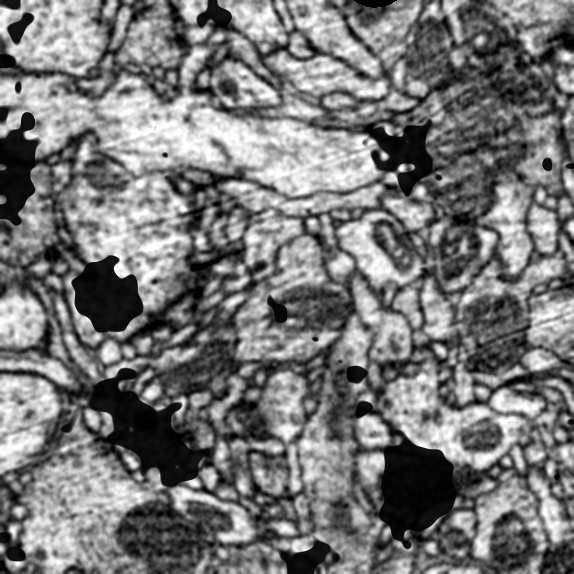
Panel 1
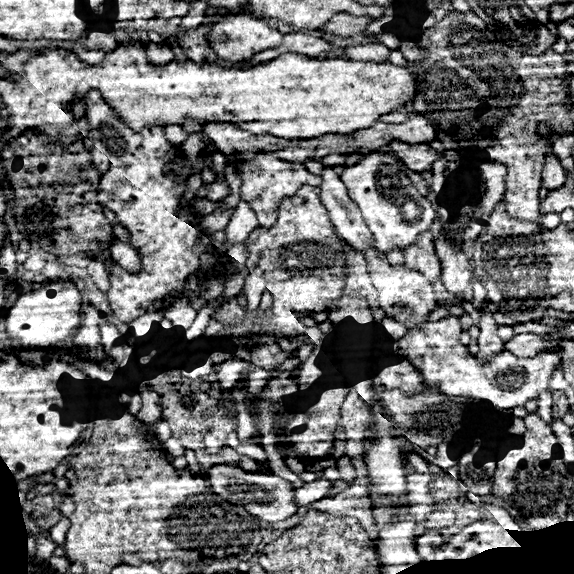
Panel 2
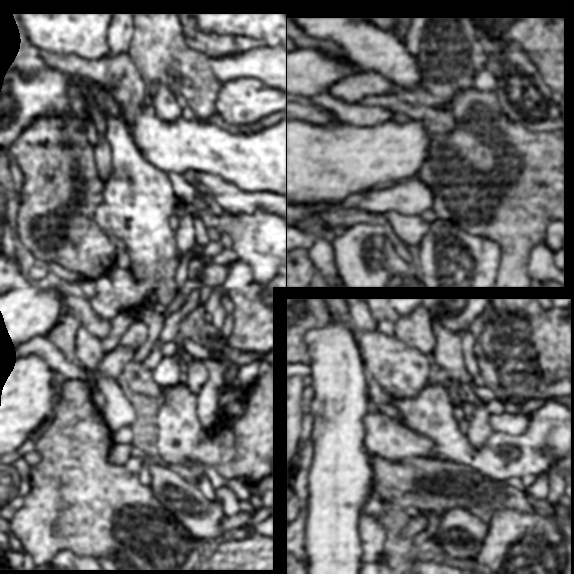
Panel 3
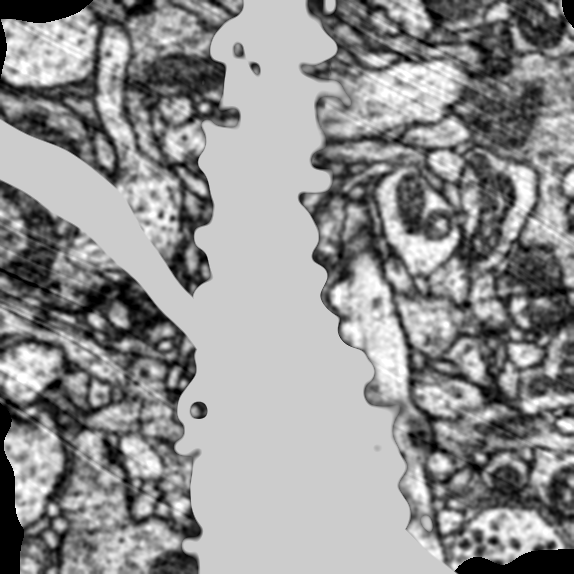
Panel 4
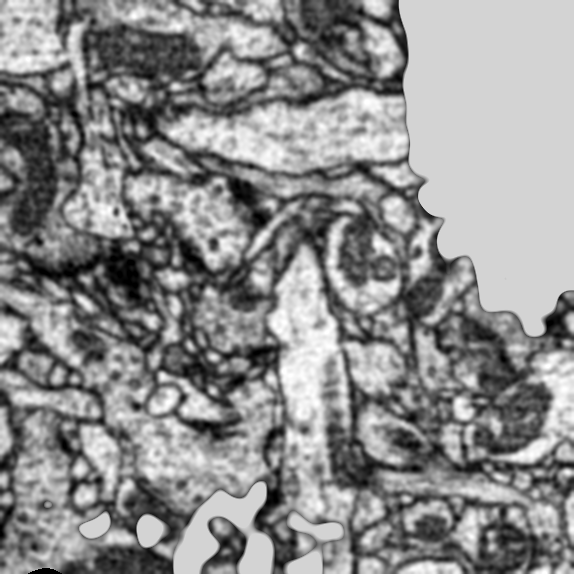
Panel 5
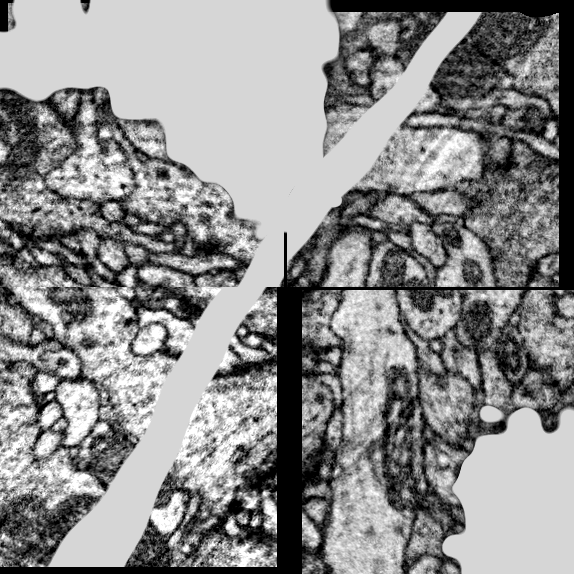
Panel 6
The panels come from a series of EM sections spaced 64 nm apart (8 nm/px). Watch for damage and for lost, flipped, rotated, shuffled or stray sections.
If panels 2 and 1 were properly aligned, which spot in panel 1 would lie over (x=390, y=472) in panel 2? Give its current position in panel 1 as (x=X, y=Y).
(x=345, y=523)

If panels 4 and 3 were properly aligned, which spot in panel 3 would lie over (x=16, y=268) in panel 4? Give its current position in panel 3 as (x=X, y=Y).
(x=47, y=223)

